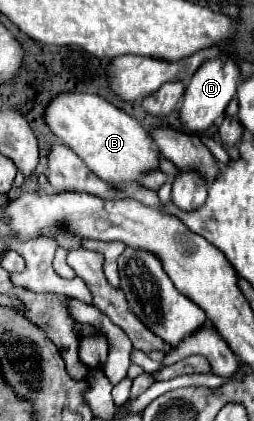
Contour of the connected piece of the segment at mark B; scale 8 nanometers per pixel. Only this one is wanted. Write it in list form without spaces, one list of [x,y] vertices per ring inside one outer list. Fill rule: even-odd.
[[[77,91],[57,93],[45,107],[43,121],[63,145],[73,149],[85,165],[107,183],[137,181],[141,173],[159,167],[159,153],[141,123],[101,95]]]

